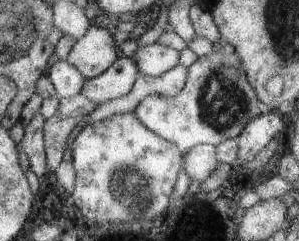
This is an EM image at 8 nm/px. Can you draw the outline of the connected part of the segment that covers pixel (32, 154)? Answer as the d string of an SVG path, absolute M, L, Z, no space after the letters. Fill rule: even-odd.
M37 114L27 125L24 126L25 133L20 143L22 152L29 159L30 169L41 177L46 175L46 153L44 148L44 117Z

